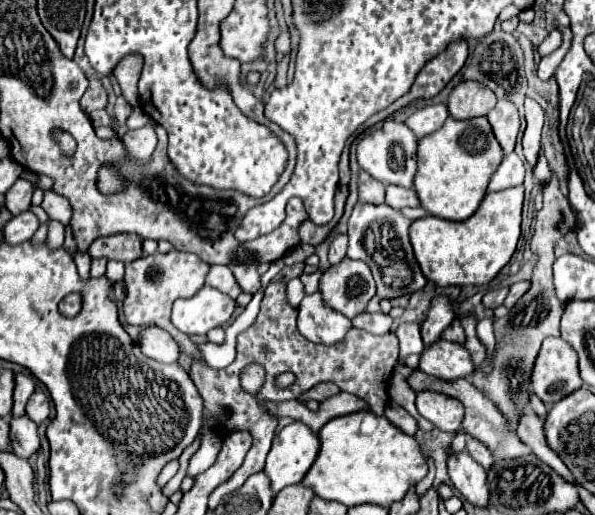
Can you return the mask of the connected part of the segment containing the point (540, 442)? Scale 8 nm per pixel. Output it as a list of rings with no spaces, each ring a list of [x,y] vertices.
[[[525,412],[519,420],[519,426],[517,426],[517,436],[523,444],[527,444],[533,454],[543,460],[545,464],[549,464],[563,480],[569,480],[571,484],[577,484],[573,480],[573,474],[569,472],[569,468],[563,464],[563,460],[557,456],[557,452],[553,452],[545,440],[545,434],[543,434],[543,420],[533,414],[533,412]]]

